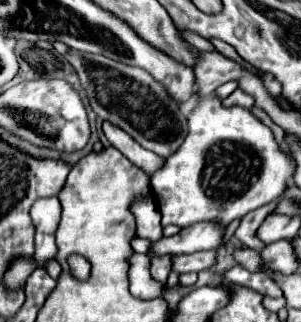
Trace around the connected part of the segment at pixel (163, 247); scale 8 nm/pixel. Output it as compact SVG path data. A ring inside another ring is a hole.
M194 224L190 228L180 230L176 236L170 238L162 238L150 244L150 252L148 256L166 256L166 254L192 254L198 250L214 250L216 246L220 246L222 242L222 234L224 234L224 226L216 226L216 224Z

